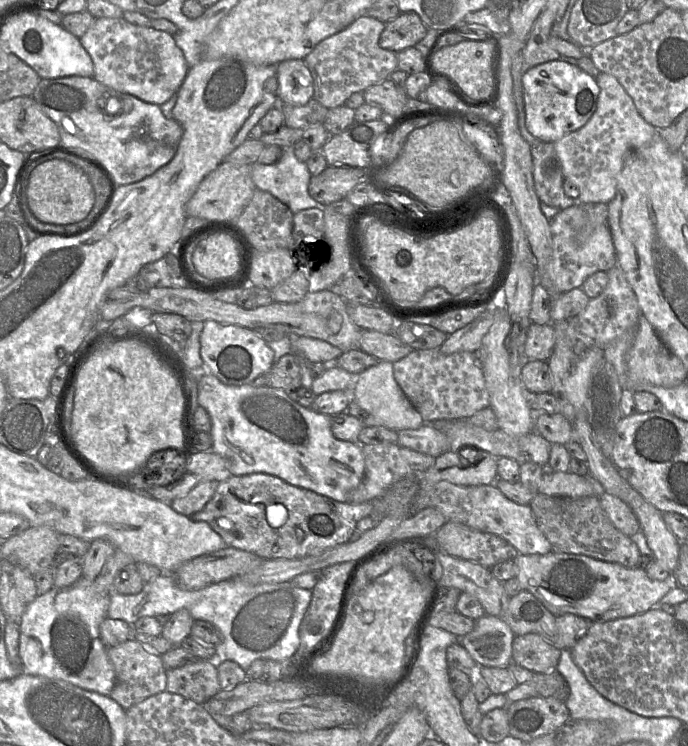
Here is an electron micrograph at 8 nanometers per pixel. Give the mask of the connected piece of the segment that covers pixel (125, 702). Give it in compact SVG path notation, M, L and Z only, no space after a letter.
M130 638L116 647L108 648L108 657L116 673L115 686L109 697L124 710L150 696L167 691L167 669L163 664L161 655L145 647L136 639Z

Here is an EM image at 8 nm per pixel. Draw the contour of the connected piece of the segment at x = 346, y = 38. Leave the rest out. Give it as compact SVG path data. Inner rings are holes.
M368 15L361 16L346 29L321 41L306 56L304 62L313 78L314 99L328 110L337 108L344 105L352 94L388 79L398 69L397 53L379 45L385 25Z

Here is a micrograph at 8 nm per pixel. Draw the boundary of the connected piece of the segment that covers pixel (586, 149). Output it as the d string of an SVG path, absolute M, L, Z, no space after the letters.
M600 72L595 79L600 88L595 112L583 127L554 143L562 167L564 191L574 199L574 204L608 204L616 194L618 174L625 159L659 133L639 114L632 98L614 76Z

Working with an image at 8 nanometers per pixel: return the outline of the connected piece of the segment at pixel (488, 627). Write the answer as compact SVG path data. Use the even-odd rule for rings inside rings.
M485 614L475 620L470 633L460 637L460 643L478 664L507 668L512 663L514 637L501 616Z

